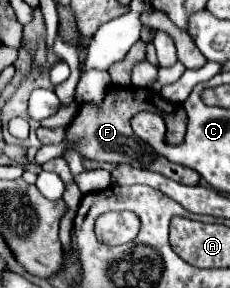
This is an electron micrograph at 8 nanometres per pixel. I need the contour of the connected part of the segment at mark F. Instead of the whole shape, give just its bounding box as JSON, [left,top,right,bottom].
[64,85,200,185]

